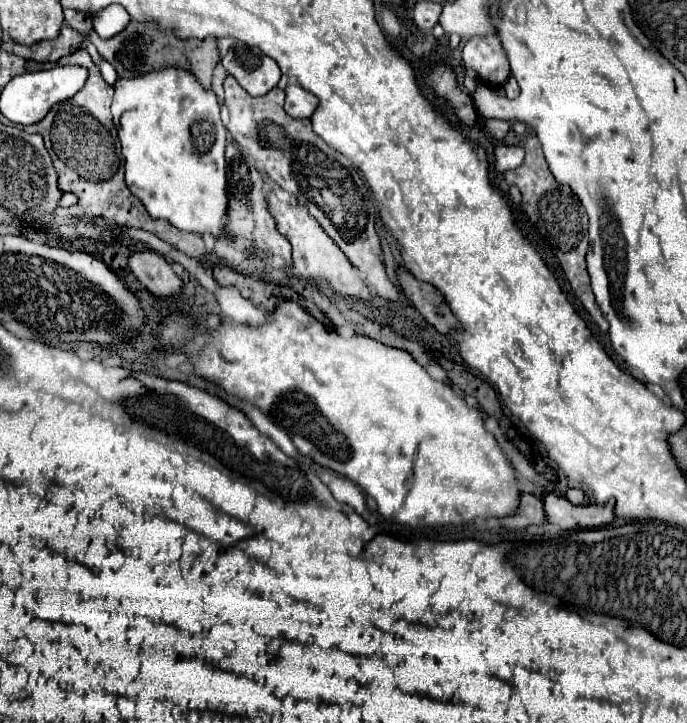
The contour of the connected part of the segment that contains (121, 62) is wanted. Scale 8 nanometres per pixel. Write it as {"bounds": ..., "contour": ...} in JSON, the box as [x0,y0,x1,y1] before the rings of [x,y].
{"bounds":[90,21,218,87],"contour":[[[130,21],[124,31],[120,31],[116,37],[110,39],[98,39],[94,33],[90,35],[90,41],[98,47],[100,55],[112,63],[118,77],[136,77],[142,73],[148,73],[152,69],[162,69],[168,65],[182,67],[192,71],[198,81],[202,81],[204,87],[210,87],[214,65],[218,63],[218,47],[216,41],[210,39],[178,39],[174,33],[160,31],[154,25],[138,25],[136,21]]]}

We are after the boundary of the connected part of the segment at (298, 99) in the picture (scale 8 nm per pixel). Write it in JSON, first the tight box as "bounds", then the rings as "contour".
{"bounds":[286,81,318,119],"contour":[[[294,81],[288,83],[288,87],[286,87],[286,113],[290,117],[296,117],[296,119],[310,117],[314,113],[316,105],[318,105],[318,101],[310,91],[302,89]]]}

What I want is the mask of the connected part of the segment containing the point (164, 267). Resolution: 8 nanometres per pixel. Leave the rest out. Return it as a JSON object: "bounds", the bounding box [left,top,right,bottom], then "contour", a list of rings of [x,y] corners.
{"bounds":[128,251,182,297],"contour":[[[154,251],[130,253],[128,265],[132,275],[156,297],[168,297],[180,291],[182,281],[166,263],[166,259]]]}

